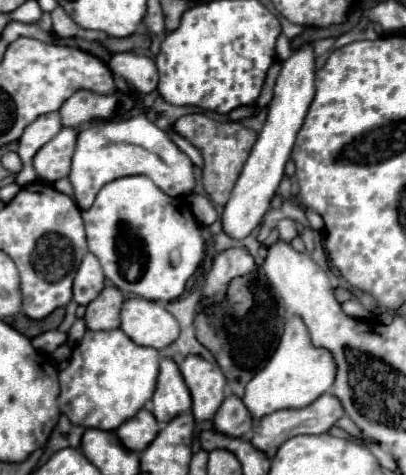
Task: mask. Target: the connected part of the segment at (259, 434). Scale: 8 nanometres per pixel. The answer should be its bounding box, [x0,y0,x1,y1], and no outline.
[250,393,344,459]

